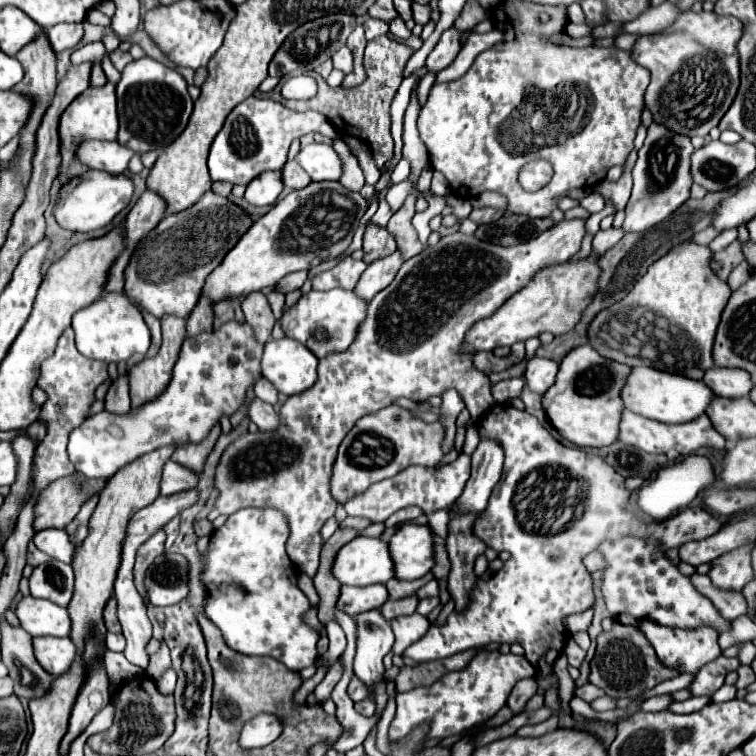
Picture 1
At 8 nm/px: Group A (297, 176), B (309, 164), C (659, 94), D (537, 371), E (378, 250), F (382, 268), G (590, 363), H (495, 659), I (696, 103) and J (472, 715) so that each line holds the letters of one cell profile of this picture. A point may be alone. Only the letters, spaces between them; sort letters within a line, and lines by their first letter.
A
B
C I
D
E
F
G
H J

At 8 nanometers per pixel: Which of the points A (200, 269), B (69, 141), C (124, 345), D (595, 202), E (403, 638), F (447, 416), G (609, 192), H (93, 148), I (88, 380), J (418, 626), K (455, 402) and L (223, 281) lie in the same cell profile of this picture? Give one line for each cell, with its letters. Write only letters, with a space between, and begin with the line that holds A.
A
B
C
D
E J
F K
G
H
I
L

